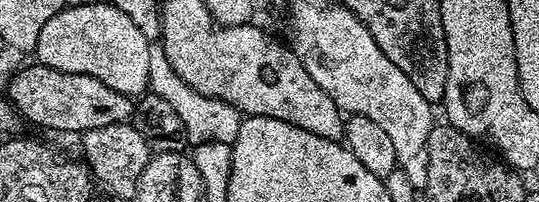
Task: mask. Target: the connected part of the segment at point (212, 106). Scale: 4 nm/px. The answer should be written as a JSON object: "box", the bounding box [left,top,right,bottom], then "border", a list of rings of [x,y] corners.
{"box":[148,45,242,145],"border":[[[152,45],[149,51],[148,86],[151,94],[163,97],[178,112],[178,117],[182,117],[182,125],[188,134],[189,144],[195,145],[206,141],[222,141],[230,144],[234,142],[238,137],[238,129],[242,118],[241,111],[230,106],[224,99],[215,99],[190,89],[190,85],[186,85],[186,81],[182,81],[182,77],[178,77],[178,73],[174,73],[163,46]]]}

